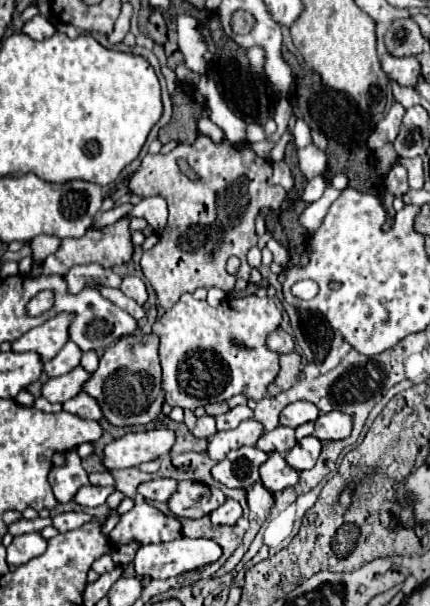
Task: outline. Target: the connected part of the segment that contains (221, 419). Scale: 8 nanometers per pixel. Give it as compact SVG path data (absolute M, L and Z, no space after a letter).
M239 405L239 407L233 407L231 411L223 413L217 417L217 429L223 431L223 429L233 429L237 427L241 421L245 419L251 419L253 417L253 411L247 407L247 405Z

